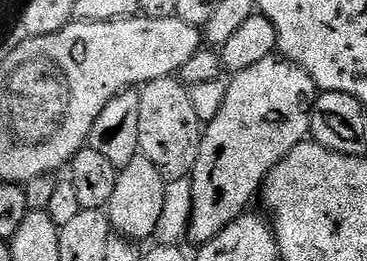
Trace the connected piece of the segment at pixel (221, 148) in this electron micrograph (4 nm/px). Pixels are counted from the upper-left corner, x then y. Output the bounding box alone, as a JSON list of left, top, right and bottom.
[187,54,317,245]

